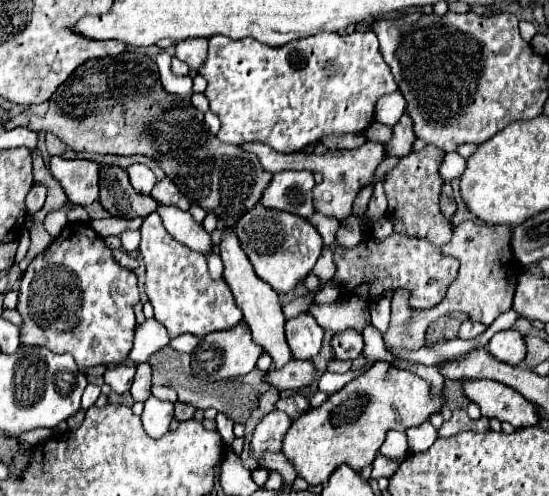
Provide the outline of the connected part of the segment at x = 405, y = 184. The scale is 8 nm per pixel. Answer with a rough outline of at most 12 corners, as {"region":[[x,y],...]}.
{"region":[[426,145],[386,175],[394,233],[442,247],[444,151]]}

